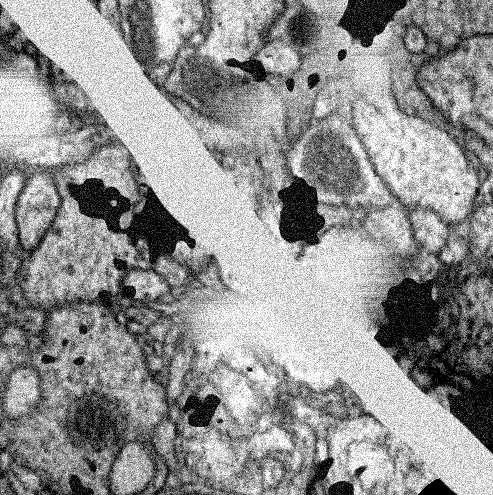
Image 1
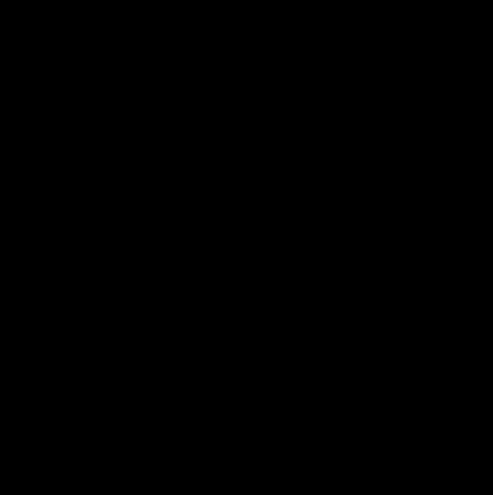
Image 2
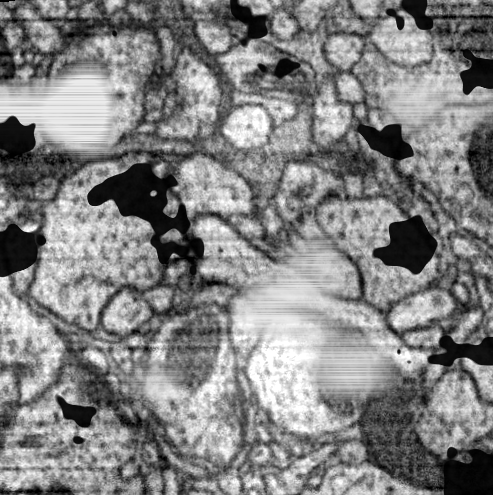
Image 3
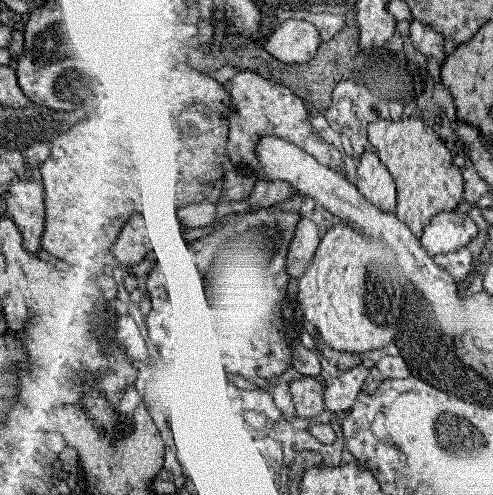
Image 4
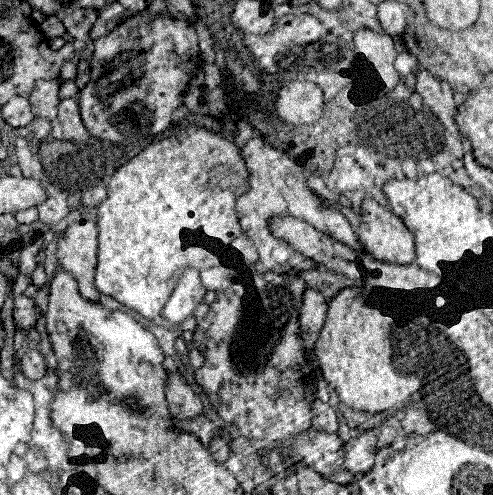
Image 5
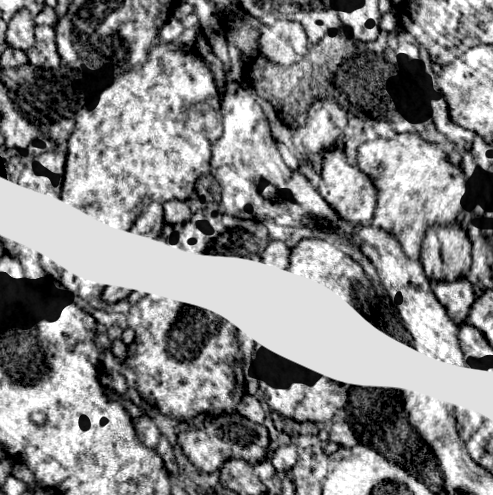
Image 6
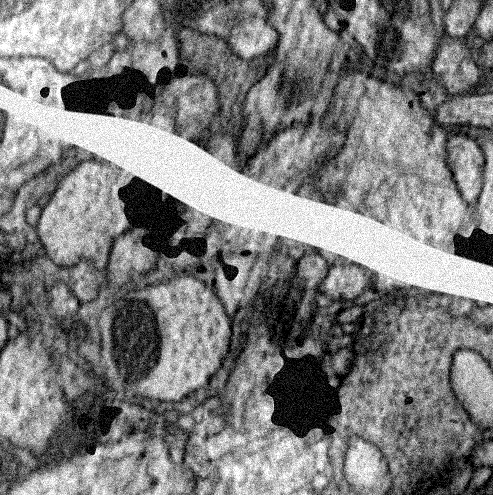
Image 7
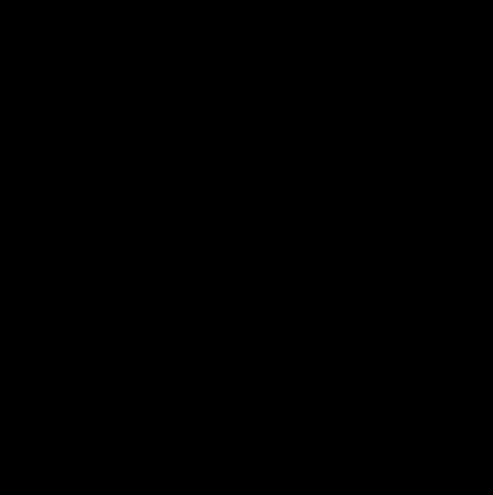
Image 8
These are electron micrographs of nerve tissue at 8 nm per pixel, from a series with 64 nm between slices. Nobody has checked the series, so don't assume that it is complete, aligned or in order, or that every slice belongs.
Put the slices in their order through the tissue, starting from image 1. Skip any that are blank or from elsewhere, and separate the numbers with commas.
1, 7, 3, 4, 5, 6

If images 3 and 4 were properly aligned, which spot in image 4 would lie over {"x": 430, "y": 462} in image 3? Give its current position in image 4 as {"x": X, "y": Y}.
{"x": 473, "y": 378}

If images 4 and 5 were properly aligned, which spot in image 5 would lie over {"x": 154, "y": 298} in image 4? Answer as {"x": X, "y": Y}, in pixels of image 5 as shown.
{"x": 208, "y": 354}

